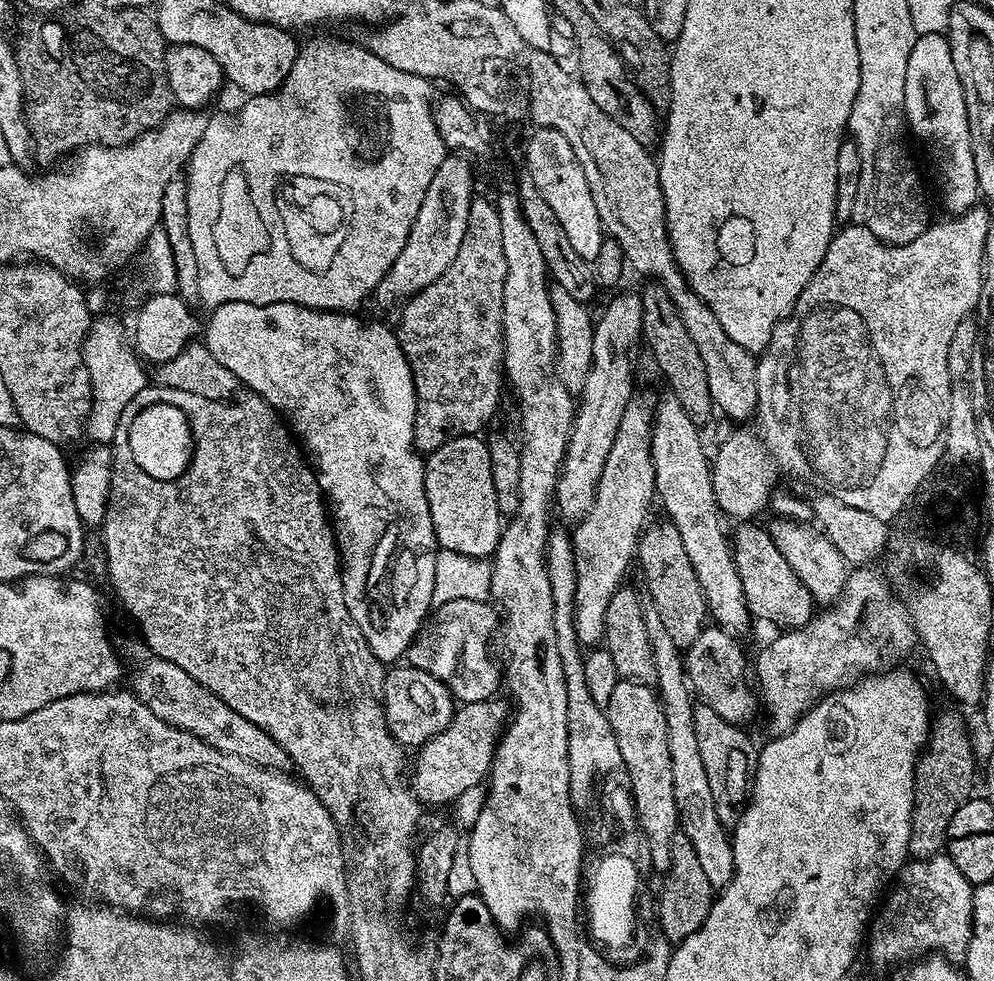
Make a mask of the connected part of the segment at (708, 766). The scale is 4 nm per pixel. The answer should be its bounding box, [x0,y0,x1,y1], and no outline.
[693,702,758,828]

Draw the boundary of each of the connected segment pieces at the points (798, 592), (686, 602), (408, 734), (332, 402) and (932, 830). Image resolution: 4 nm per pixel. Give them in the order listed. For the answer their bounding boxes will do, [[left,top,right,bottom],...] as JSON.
[[731,522,814,630],[634,523,710,650],[384,664,456,748],[202,302,438,666],[908,712,976,860]]

